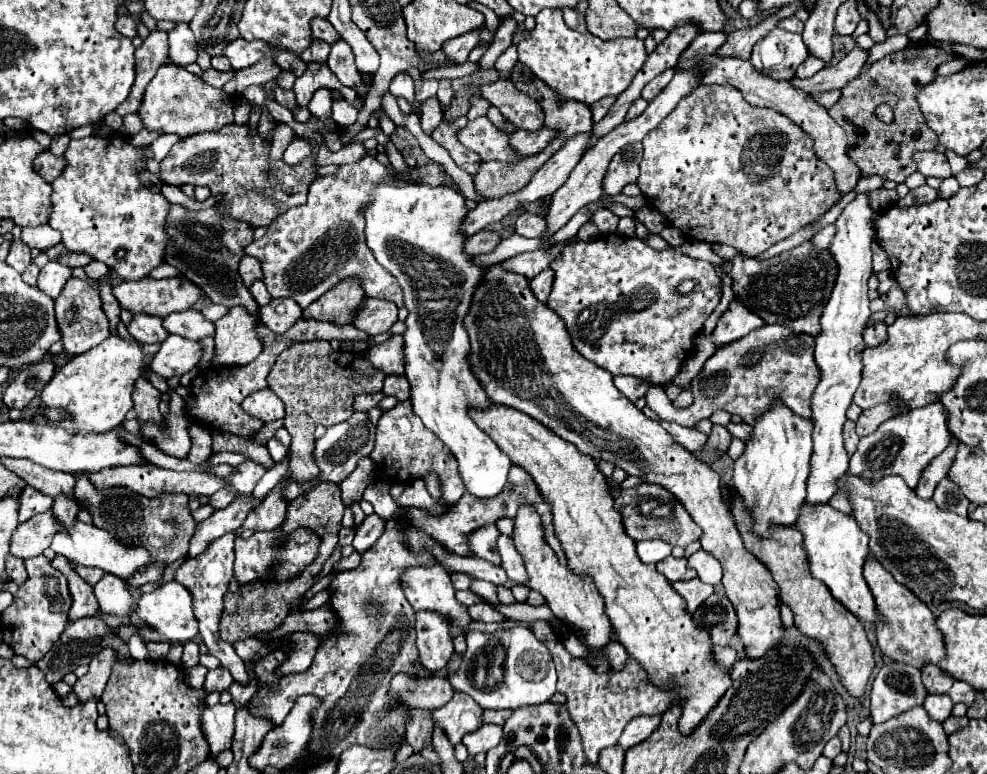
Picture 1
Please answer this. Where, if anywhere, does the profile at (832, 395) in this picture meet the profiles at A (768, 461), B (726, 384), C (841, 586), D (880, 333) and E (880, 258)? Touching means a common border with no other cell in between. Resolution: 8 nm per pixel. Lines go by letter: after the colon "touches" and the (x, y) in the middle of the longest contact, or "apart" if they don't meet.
A: touches (810, 458)
B: touches (819, 377)
C: touches (816, 503)
D: touches (863, 337)
E: touches (872, 257)

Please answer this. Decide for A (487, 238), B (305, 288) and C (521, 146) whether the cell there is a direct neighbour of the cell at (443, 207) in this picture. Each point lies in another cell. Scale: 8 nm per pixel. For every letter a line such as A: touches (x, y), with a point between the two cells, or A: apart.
A: touches (463, 249)
B: touches (371, 249)
C: apart

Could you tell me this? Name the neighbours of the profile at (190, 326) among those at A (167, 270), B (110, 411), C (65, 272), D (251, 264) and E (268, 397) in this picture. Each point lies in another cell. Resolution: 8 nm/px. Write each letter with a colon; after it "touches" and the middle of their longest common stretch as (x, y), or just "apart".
A: apart
B: apart
C: apart
D: apart
E: apart

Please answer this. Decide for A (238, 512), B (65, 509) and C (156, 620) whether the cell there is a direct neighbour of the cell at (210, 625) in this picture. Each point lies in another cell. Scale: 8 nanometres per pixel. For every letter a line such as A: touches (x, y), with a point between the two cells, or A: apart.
A: touches (211, 543)
B: apart
C: touches (192, 604)

